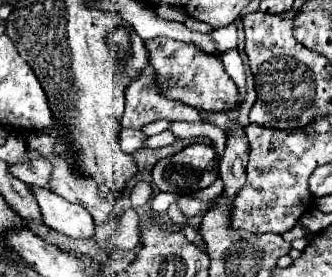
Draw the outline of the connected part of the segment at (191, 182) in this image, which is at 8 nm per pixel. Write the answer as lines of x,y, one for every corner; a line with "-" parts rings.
201,142
189,144
181,152
161,158
153,166
151,176
159,192
189,194
203,190
217,178
215,150

